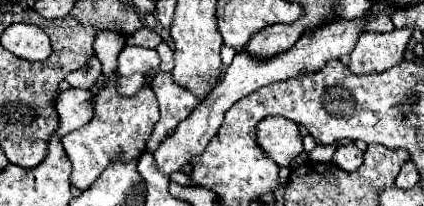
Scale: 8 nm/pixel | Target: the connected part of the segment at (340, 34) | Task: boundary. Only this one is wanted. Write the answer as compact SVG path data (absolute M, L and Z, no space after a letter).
M355 18L355 20L337 20L333 24L327 24L323 28L317 28L309 34L303 34L297 44L281 54L277 54L275 58L267 58L267 60L259 60L255 56L251 56L247 50L239 50L231 62L229 68L225 68L225 76L223 80L211 90L211 94L191 112L191 116L183 122L179 122L179 126L175 128L173 136L163 140L161 146L155 150L155 162L157 168L169 176L171 172L177 172L181 166L185 166L193 156L199 156L209 140L217 134L225 112L239 102L241 98L245 98L247 94L255 92L261 86L273 84L273 82L283 82L289 78L295 78L299 74L311 74L321 70L329 60L341 58L351 54L351 50L355 48L357 36L363 32L363 18Z

